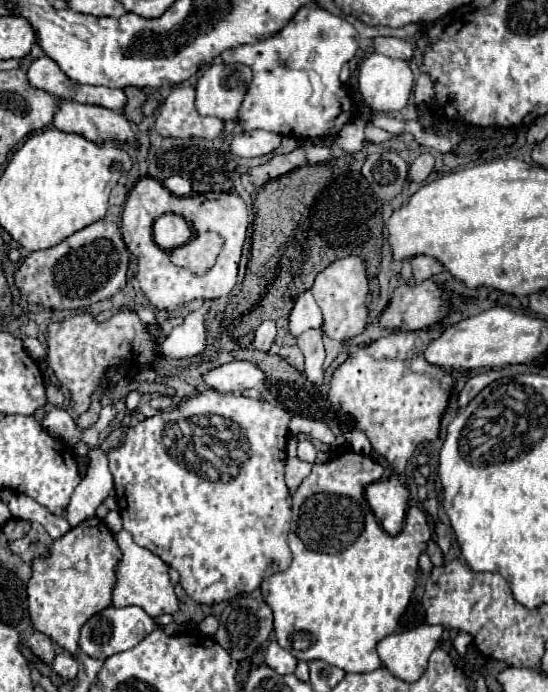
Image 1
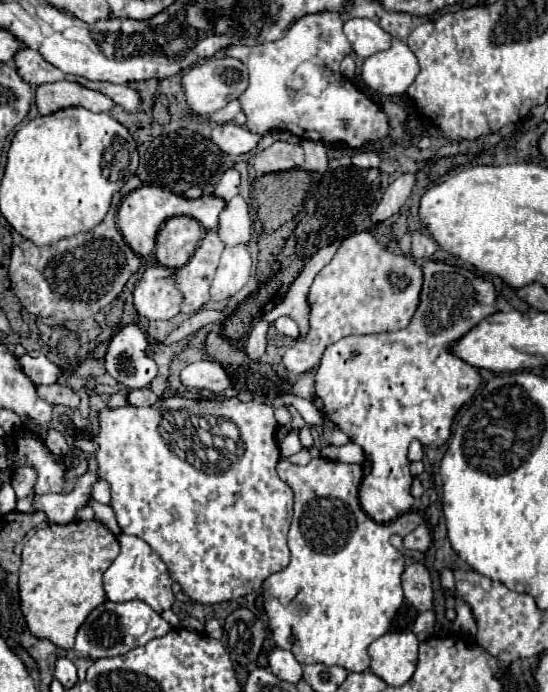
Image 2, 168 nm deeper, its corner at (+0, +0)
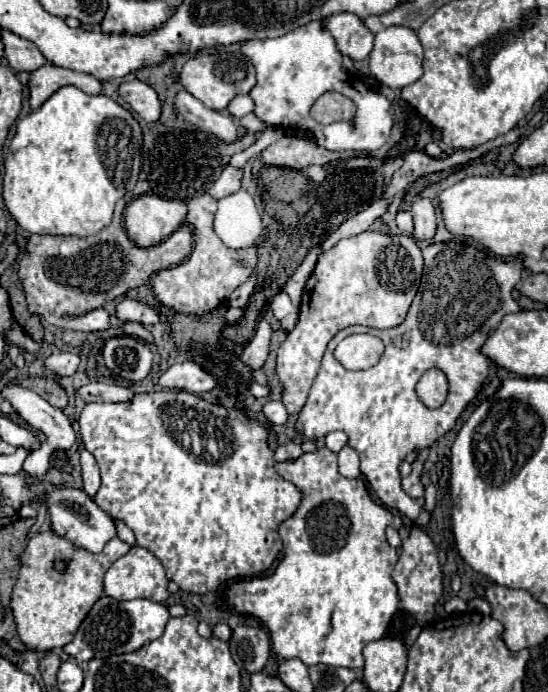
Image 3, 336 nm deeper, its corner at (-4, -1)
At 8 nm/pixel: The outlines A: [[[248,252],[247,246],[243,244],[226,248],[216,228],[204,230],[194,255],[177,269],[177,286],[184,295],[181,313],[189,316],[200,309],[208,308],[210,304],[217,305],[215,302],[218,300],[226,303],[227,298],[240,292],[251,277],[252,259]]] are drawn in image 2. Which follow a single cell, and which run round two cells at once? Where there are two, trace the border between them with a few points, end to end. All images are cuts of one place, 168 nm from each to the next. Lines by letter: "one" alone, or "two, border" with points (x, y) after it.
A: two, border (225, 247), (219, 257), (218, 265), (208, 289), (208, 295), (212, 303)

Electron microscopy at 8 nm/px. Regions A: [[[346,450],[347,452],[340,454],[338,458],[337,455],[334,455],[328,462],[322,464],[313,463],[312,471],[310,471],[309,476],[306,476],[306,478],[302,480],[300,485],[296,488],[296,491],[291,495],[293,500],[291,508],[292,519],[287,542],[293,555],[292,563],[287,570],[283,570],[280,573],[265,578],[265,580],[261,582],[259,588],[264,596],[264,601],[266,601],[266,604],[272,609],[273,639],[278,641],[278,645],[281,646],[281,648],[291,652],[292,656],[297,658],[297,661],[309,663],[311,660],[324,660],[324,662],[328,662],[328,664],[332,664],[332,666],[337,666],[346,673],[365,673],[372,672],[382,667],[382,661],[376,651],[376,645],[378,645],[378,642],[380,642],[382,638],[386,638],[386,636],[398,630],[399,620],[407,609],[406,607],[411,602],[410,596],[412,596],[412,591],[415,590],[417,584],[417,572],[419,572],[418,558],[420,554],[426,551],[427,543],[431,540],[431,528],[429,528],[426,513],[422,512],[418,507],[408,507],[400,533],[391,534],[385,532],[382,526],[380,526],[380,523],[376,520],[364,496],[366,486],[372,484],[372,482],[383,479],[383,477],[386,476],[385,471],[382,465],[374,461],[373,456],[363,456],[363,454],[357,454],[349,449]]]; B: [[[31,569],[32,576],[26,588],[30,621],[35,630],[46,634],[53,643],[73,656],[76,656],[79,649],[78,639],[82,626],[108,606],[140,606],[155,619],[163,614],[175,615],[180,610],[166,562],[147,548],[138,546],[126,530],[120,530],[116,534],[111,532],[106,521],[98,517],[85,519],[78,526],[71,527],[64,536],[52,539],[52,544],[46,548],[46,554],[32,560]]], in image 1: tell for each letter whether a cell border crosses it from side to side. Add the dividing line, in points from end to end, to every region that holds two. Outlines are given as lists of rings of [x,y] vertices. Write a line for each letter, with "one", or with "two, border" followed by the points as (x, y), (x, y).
A: one
B: two, border (116, 534), (114, 538), (121, 556), (115, 565), (115, 581), (111, 589), (112, 604)

